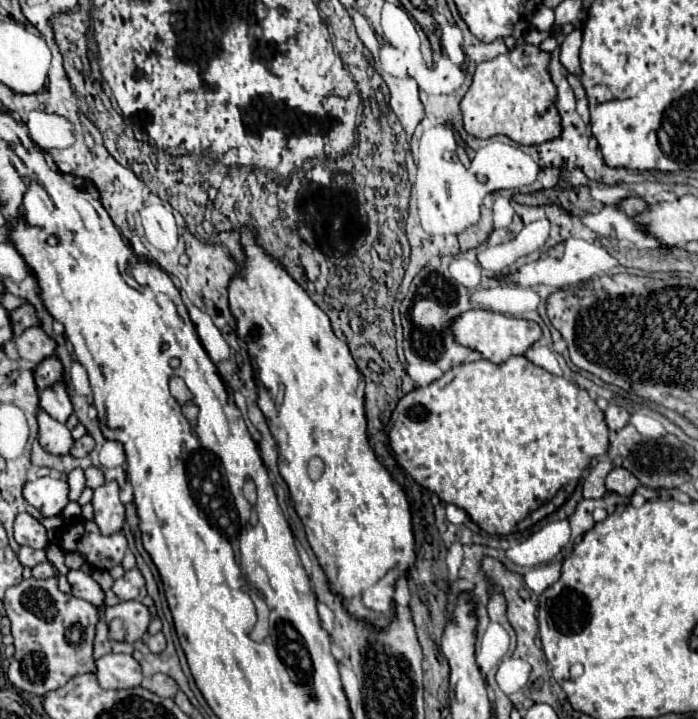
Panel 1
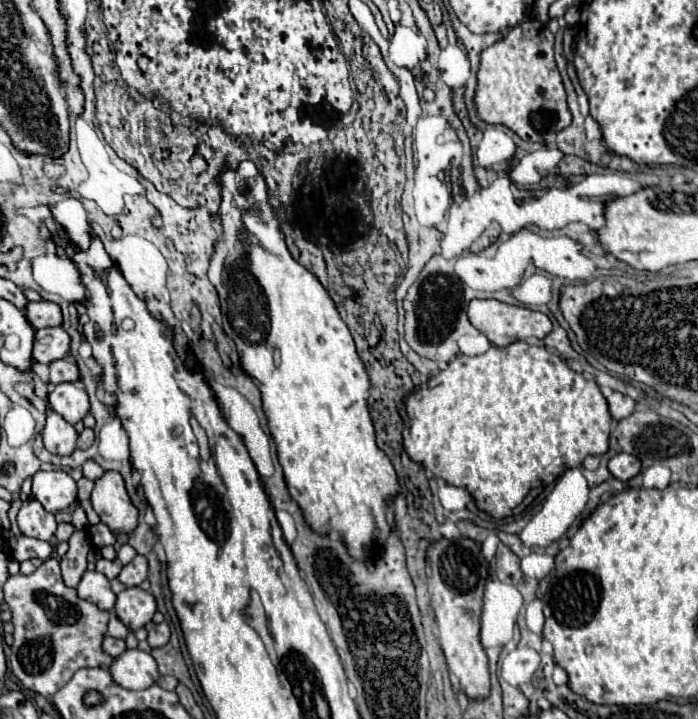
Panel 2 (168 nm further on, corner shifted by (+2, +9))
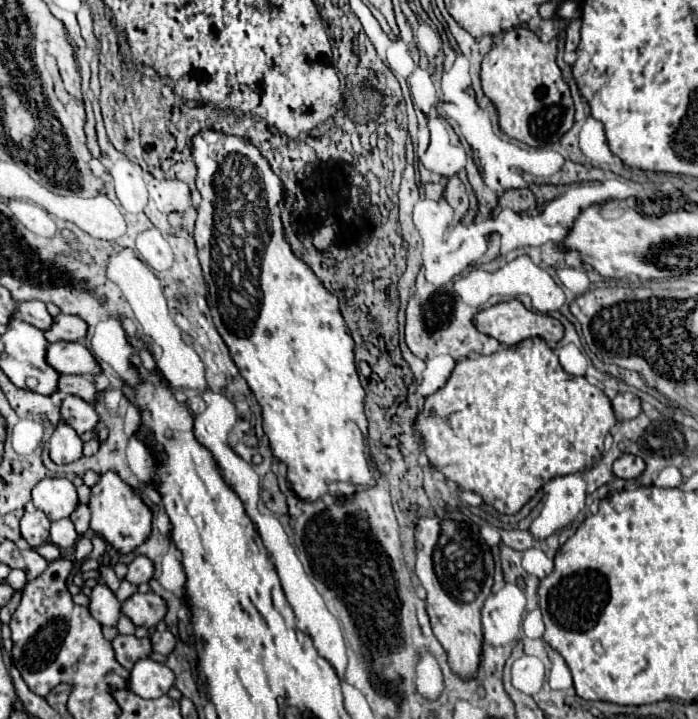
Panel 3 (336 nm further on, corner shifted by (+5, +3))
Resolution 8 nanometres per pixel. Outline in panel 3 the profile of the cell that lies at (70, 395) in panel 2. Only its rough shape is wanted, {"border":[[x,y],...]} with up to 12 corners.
{"border":[[79,396],[61,404],[63,420],[81,436],[95,430],[99,416]]}

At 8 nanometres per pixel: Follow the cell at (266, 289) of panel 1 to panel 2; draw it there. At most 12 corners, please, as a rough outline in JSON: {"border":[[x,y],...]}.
{"border":[[256,164],[208,276],[316,534],[388,538],[368,374]]}

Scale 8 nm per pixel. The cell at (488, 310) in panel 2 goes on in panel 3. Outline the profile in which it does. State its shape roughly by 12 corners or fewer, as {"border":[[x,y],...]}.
{"border":[[519,300],[479,312],[473,324],[503,346],[541,336],[557,344],[565,328]]}

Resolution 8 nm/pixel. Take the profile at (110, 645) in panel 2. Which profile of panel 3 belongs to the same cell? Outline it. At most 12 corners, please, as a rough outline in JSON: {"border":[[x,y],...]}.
{"border":[[115,636],[113,650],[123,668],[151,654],[151,640]]}

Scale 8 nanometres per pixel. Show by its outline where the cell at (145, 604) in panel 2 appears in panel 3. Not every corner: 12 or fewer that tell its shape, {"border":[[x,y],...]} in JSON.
{"border":[[135,592],[123,614],[135,626],[153,628],[167,614],[155,592]]}

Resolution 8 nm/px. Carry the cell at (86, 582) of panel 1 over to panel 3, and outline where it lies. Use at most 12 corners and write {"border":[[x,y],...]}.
{"border":[[105,584],[91,592],[89,612],[101,626],[117,626],[121,602]]}

